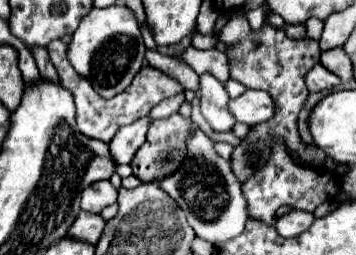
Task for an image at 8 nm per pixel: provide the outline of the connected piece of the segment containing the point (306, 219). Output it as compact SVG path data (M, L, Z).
M291 210L289 214L283 214L277 220L275 230L283 236L283 238L295 238L297 234L303 234L309 230L309 226L313 224L315 216L311 212L301 212L301 210Z

